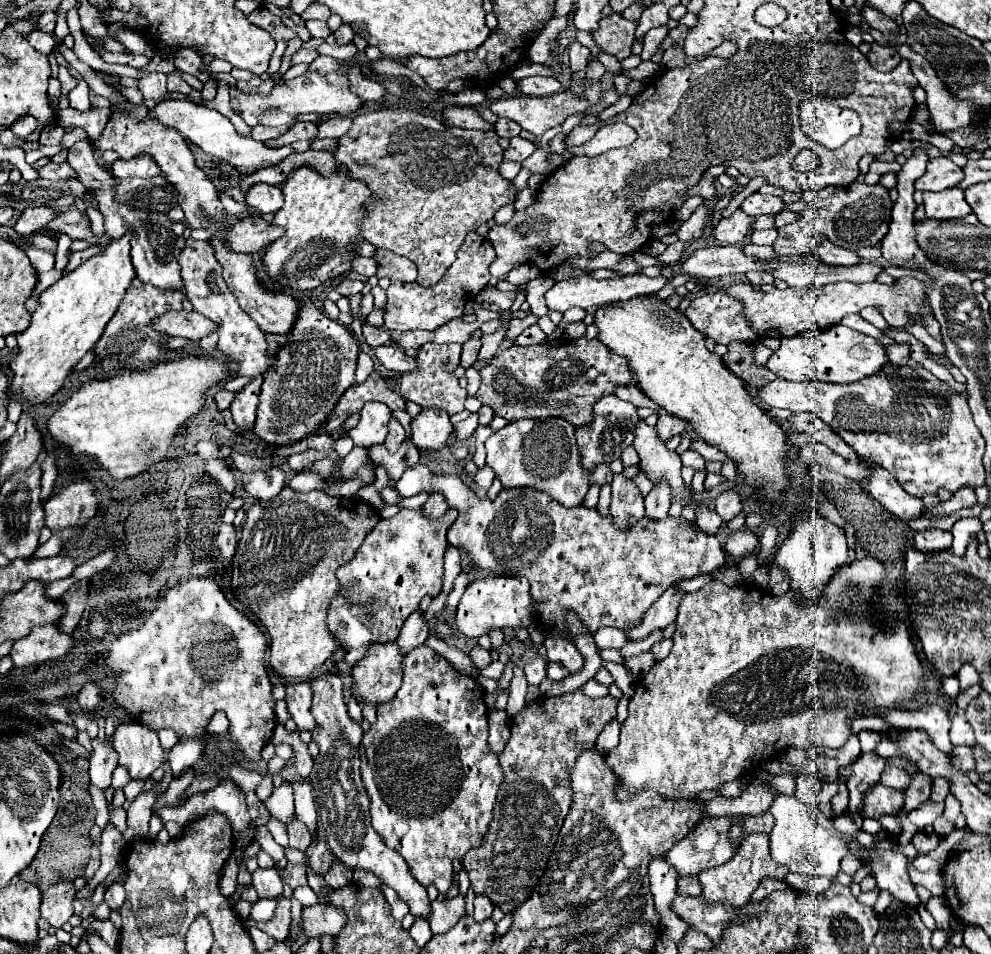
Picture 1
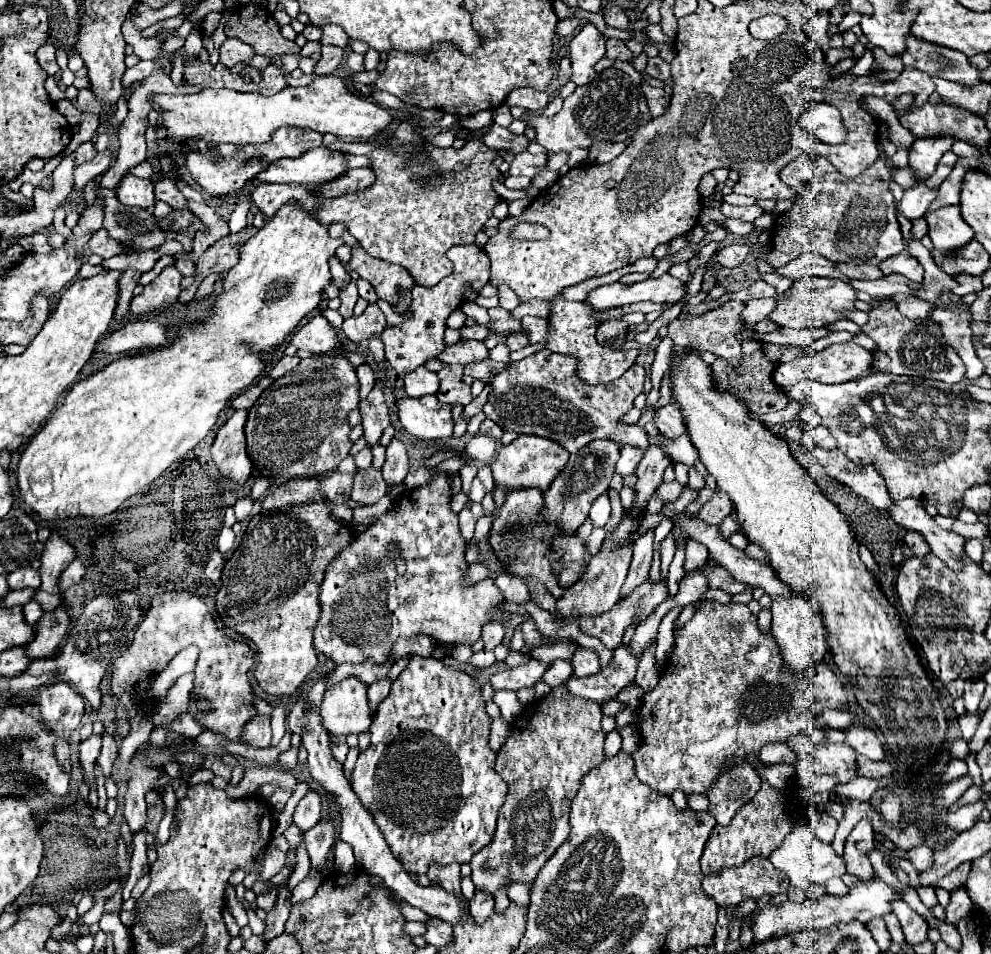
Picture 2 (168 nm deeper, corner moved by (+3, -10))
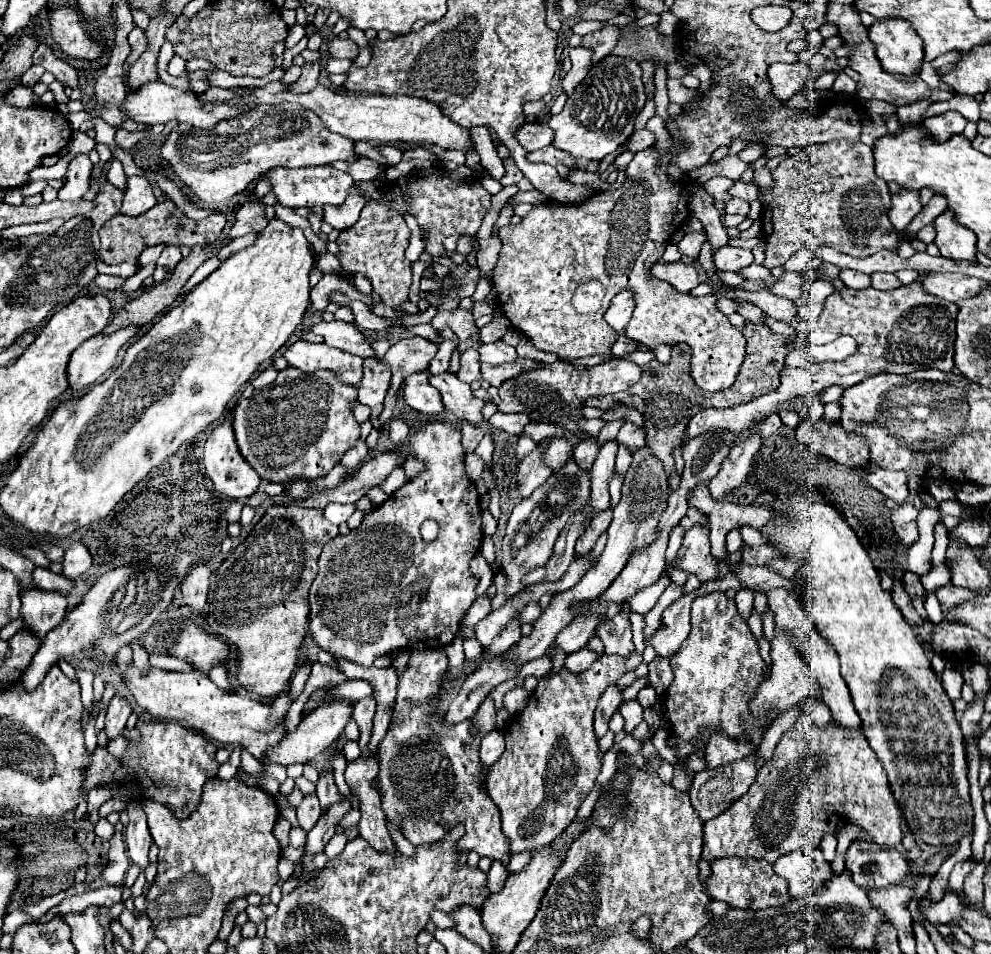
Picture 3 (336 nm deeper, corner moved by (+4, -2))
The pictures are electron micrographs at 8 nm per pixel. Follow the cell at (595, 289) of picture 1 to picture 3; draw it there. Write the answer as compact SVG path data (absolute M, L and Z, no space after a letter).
M657 262L653 266L653 274L661 280L667 280L673 284L675 290L679 292L689 292L699 284L699 274L695 270L693 264L683 264L683 262L675 262L675 264L665 264L665 262Z

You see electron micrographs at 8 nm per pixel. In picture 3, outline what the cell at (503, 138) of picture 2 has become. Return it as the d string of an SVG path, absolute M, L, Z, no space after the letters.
M537 122L523 124L517 130L517 140L525 150L535 152L535 150L541 150L541 148L553 144L553 132L547 124L537 124Z

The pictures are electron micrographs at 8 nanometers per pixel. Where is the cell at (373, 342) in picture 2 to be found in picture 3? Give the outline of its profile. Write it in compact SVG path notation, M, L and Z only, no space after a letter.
M363 360L363 380L357 388L357 400L371 408L371 416L379 416L389 390L391 372L381 360Z

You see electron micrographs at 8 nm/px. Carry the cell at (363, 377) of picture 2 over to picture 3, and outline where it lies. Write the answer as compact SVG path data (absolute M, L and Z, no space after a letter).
M299 340L285 350L285 358L293 368L307 374L317 370L335 372L337 380L347 386L359 386L359 380L363 378L363 358L337 348L327 348L327 344Z

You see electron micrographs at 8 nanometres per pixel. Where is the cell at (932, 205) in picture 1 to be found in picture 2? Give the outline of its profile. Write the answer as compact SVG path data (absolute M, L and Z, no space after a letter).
M958 206L938 208L936 212L928 212L924 218L928 222L928 236L934 242L934 248L944 254L962 248L974 238L974 232L968 224L964 224Z

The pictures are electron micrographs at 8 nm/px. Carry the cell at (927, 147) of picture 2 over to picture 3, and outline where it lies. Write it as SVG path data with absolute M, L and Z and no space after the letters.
M945 112L945 114L939 114L939 116L931 116L923 122L923 128L939 142L947 140L947 136L953 136L953 134L961 134L963 128L967 124L967 118L959 112Z

